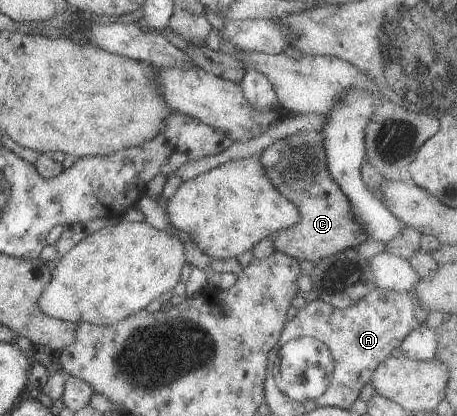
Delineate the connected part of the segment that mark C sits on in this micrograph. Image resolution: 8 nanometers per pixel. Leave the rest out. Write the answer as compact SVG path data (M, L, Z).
M300 131L280 139L260 153L260 162L273 187L297 206L301 219L287 229L271 236L275 251L298 260L317 263L344 249L357 247L367 241L367 233L351 213L349 199L331 177L323 147L323 133Z

